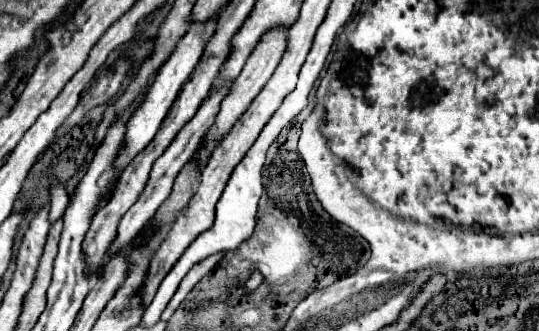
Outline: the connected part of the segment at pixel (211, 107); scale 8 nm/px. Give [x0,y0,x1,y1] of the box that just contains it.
[108,85,230,255]

